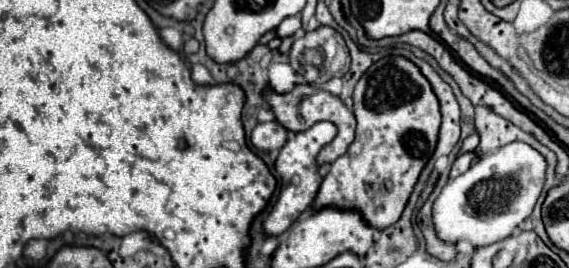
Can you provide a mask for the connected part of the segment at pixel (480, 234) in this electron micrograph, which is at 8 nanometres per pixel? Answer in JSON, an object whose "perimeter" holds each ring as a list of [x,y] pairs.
{"perimeter":[[[511,142],[491,152],[489,156],[475,160],[465,174],[447,182],[447,186],[441,190],[441,194],[433,202],[433,226],[437,236],[447,244],[457,244],[461,240],[467,240],[475,248],[481,248],[511,236],[511,232],[521,222],[525,222],[533,212],[533,206],[543,190],[545,166],[547,166],[545,158],[537,150],[533,150],[529,144],[523,144],[523,142]]]}

